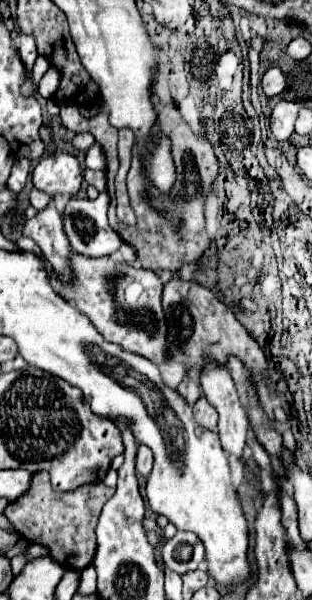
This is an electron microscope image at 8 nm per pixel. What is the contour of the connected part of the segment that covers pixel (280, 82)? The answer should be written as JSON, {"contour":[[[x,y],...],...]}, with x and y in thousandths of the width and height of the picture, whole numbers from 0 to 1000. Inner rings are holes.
{"contour":[[[869,110],[837,130],[837,143],[856,160],[894,160],[913,150],[913,127],[907,127],[901,113]]]}

